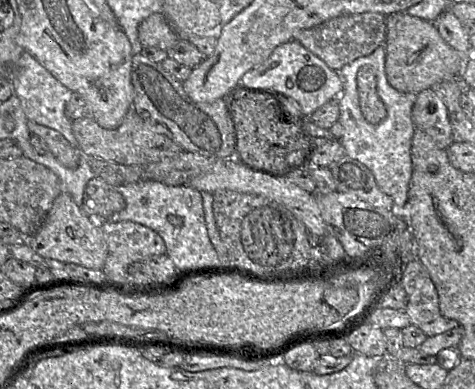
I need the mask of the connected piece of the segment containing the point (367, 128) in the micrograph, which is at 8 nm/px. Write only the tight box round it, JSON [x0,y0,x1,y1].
[336,45,417,216]

